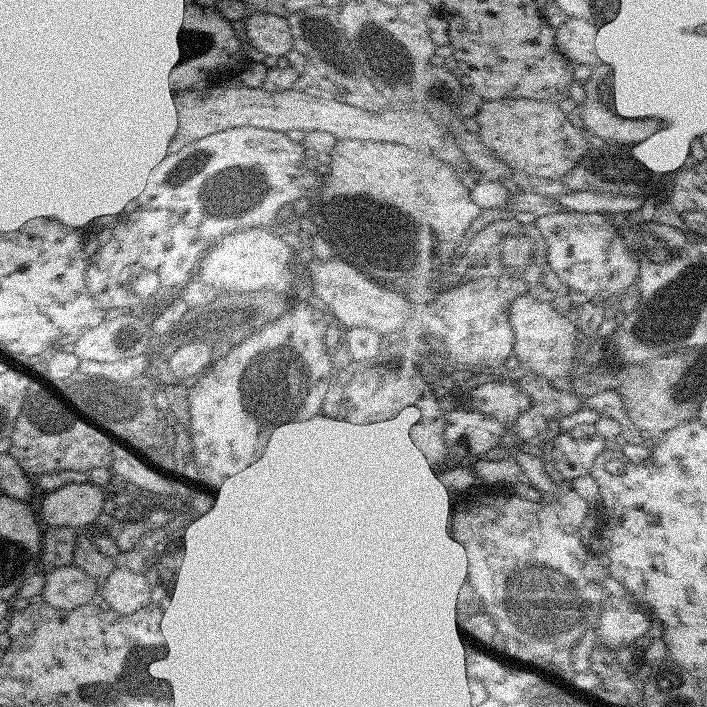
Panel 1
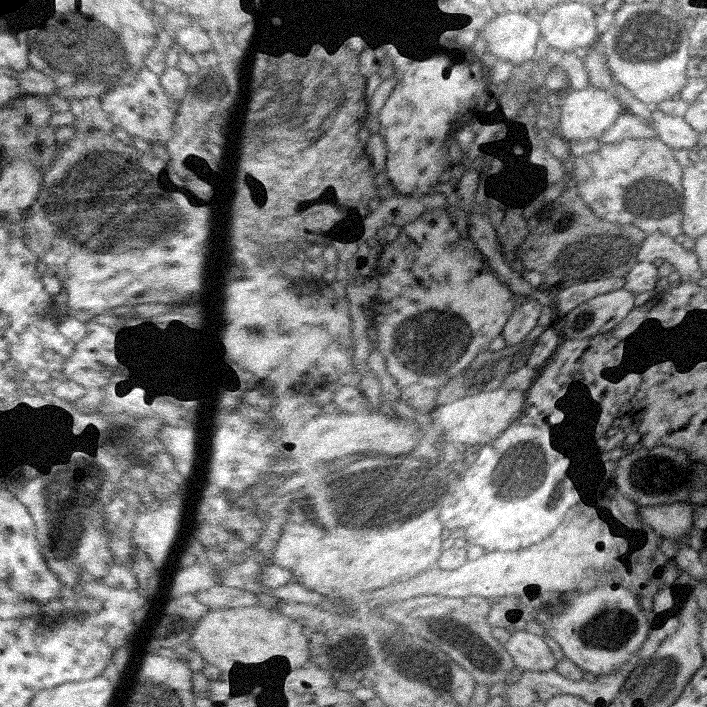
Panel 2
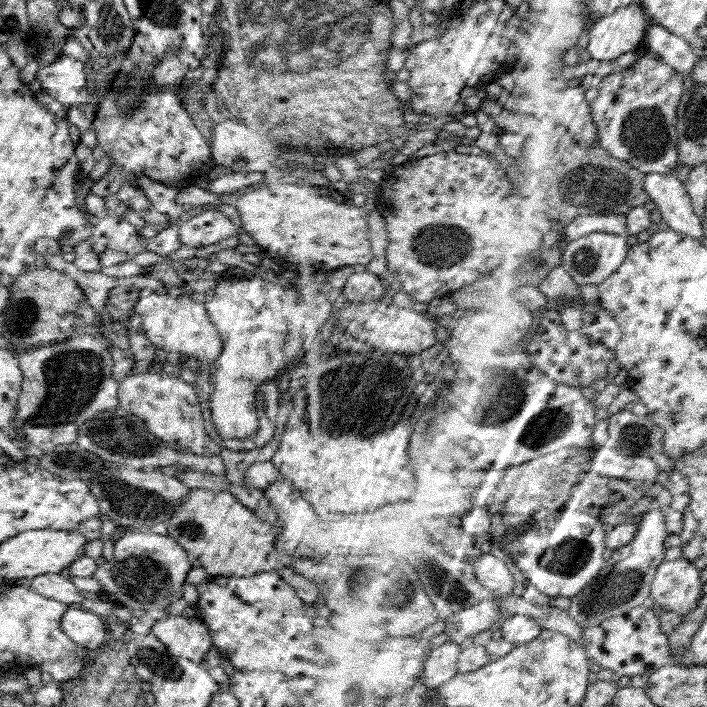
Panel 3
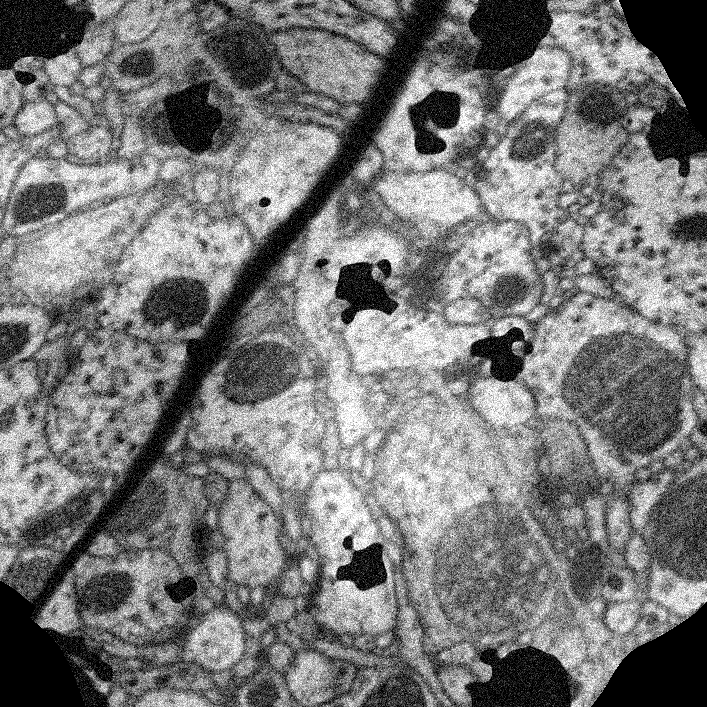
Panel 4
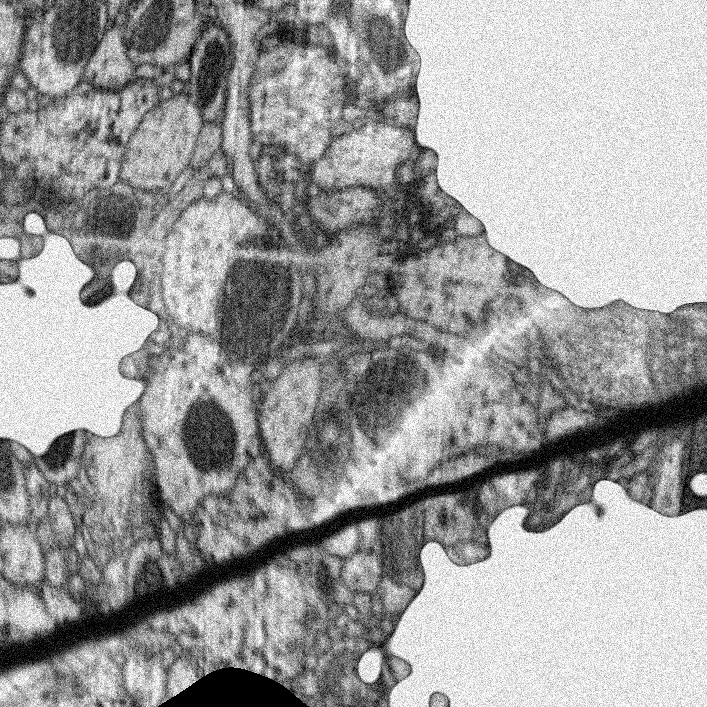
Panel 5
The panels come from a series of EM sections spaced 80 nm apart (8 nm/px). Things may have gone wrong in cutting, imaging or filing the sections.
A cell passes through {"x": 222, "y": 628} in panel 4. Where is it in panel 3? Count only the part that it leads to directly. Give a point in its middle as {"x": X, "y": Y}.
{"x": 619, "y": 32}

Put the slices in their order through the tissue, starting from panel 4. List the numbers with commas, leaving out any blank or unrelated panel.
4, 5, 2, 1, 3

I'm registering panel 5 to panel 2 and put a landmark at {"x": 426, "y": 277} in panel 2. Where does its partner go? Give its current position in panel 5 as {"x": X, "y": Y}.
{"x": 474, "y": 399}

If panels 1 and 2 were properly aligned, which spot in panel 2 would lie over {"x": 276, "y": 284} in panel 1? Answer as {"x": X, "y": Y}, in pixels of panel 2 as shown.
{"x": 464, "y": 405}

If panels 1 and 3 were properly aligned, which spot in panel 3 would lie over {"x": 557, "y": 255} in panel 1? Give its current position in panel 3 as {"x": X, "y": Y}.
{"x": 197, "y": 412}

